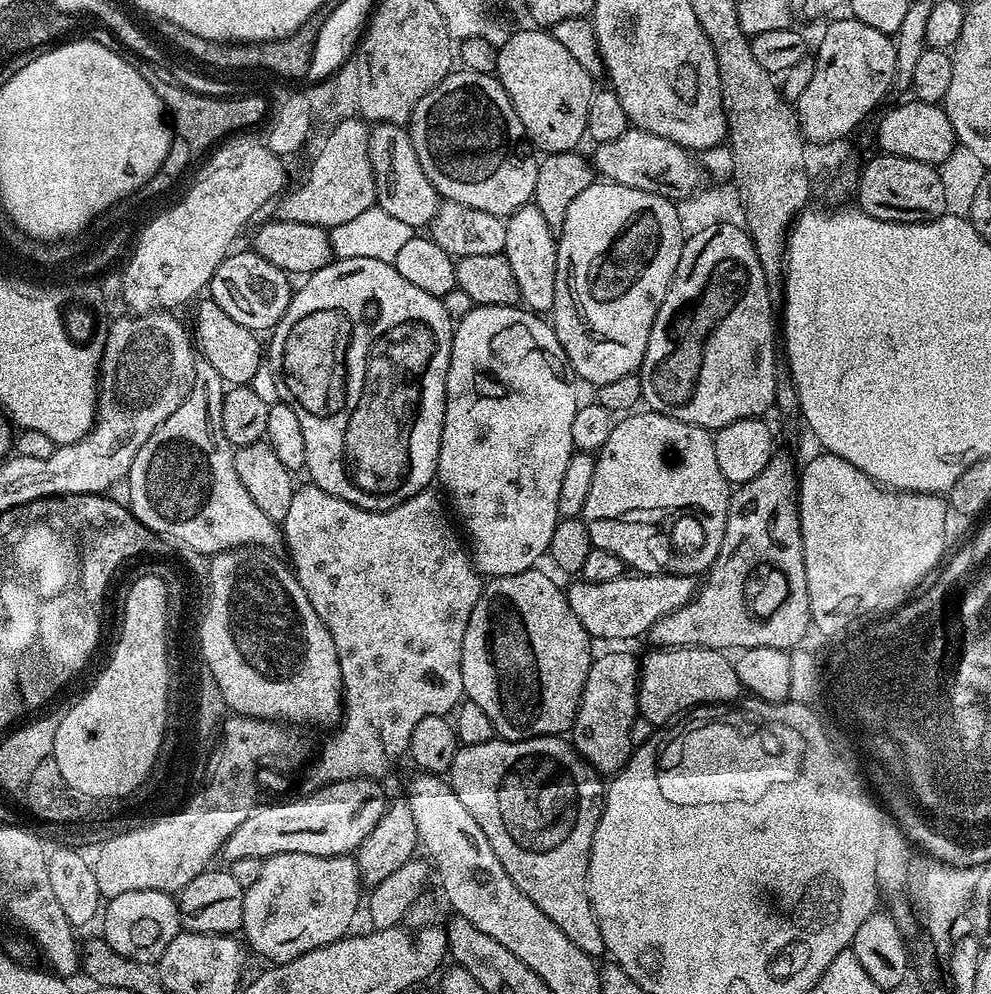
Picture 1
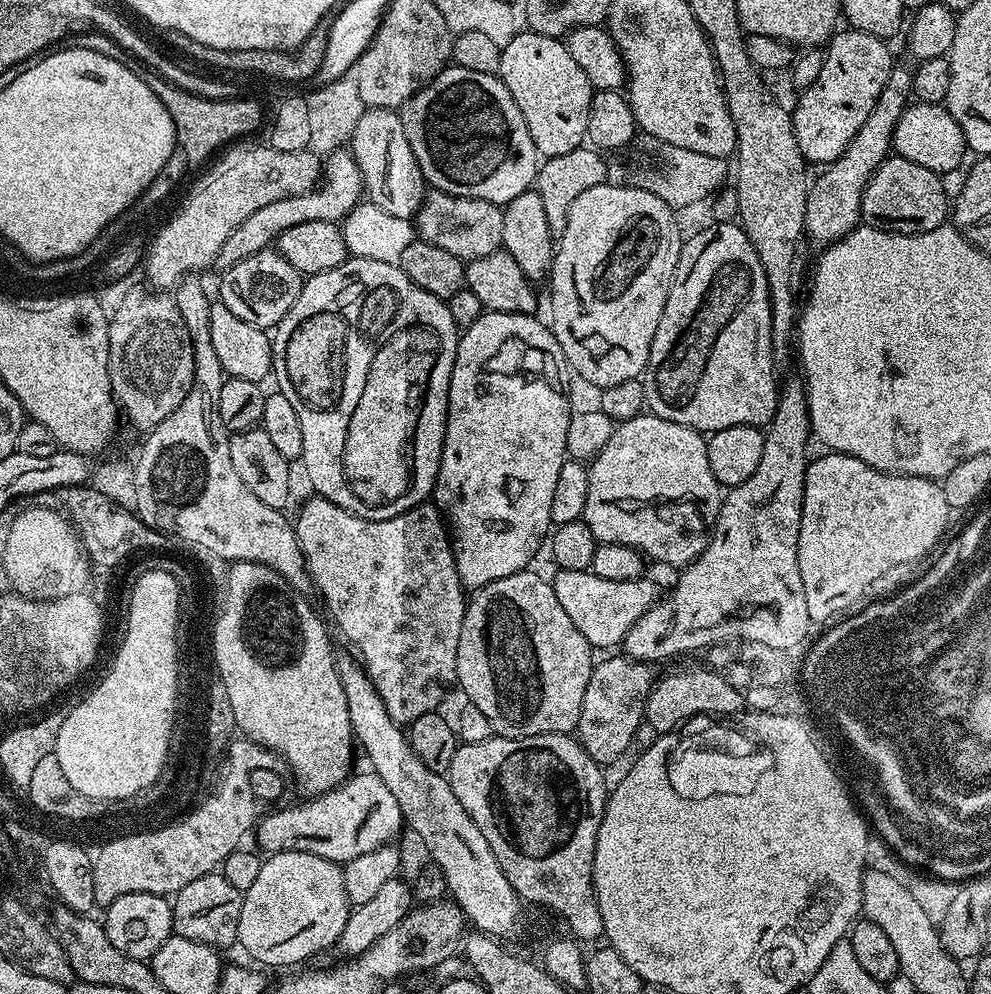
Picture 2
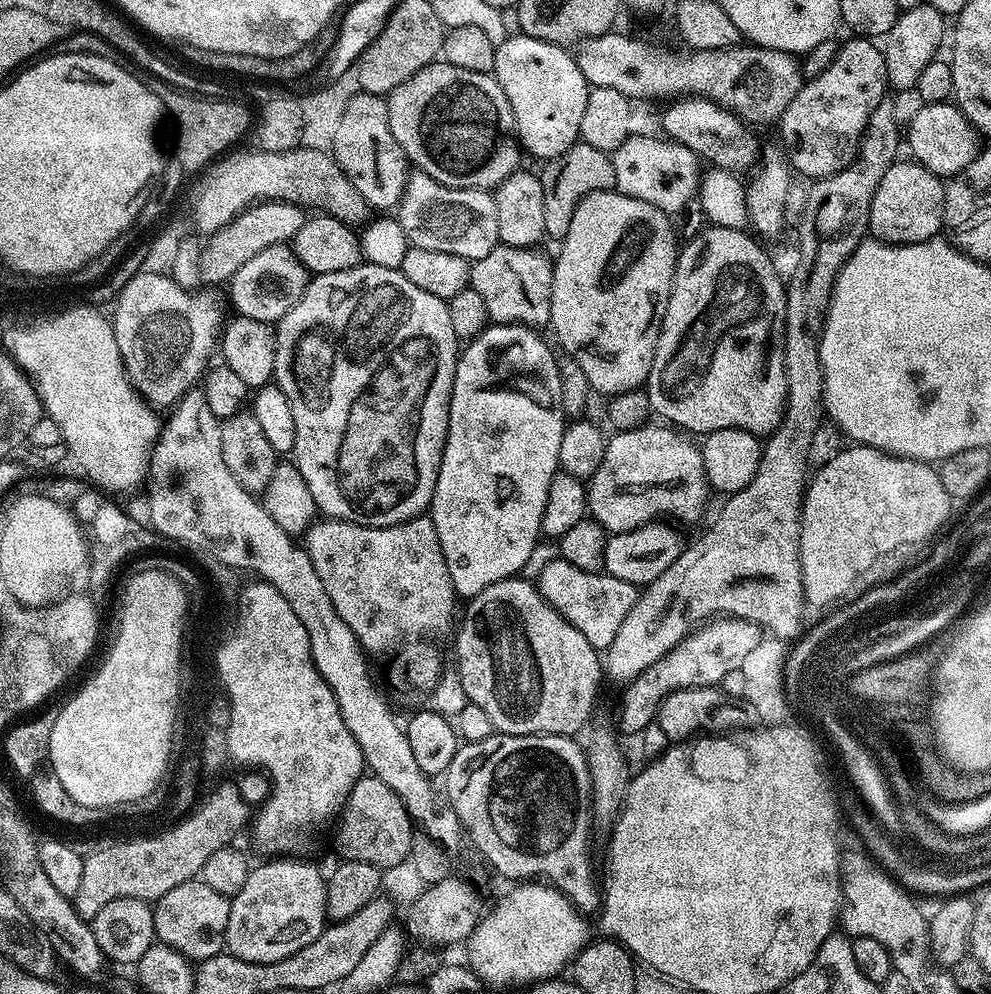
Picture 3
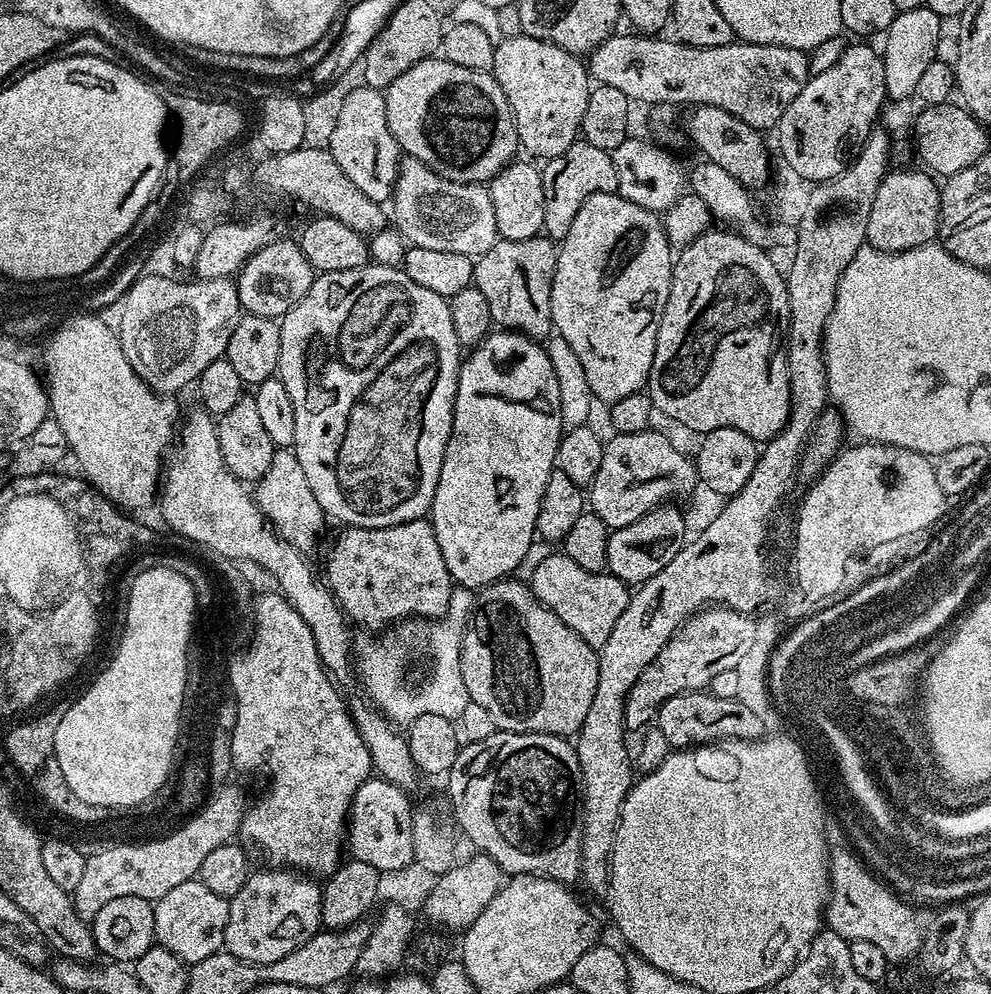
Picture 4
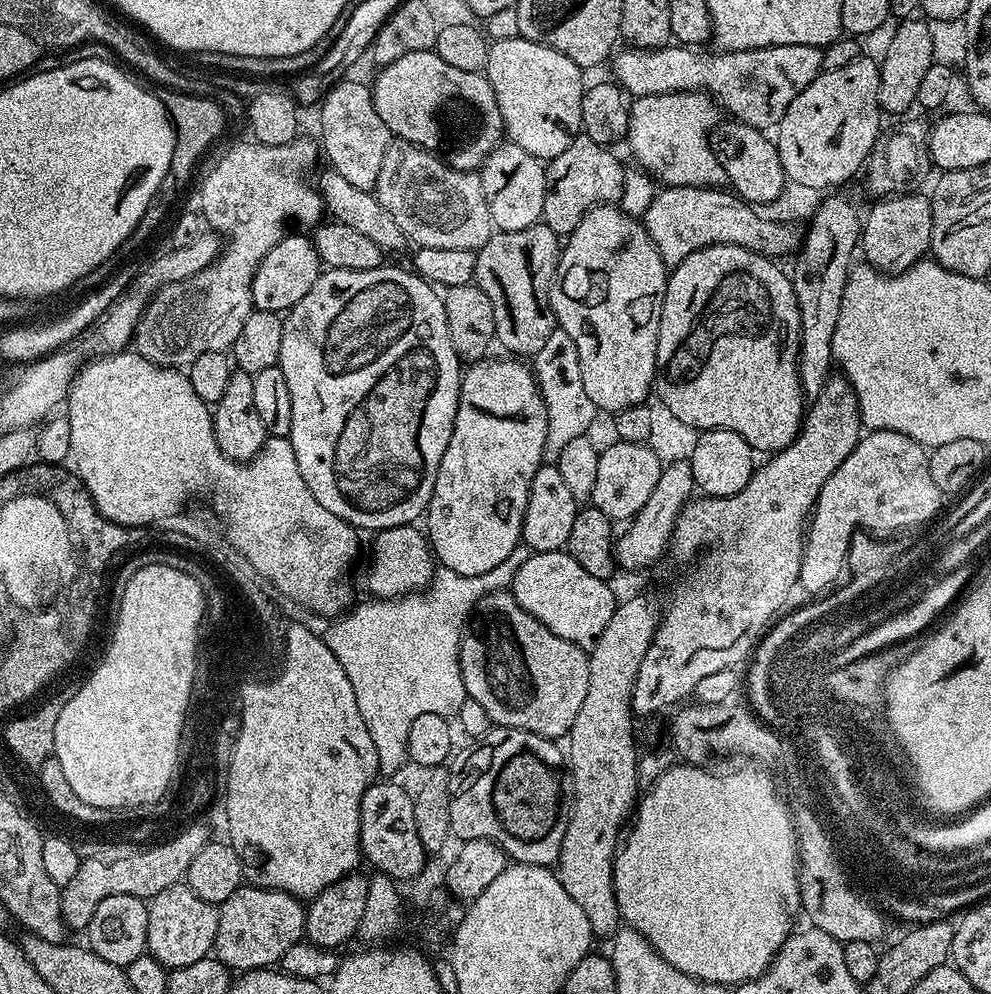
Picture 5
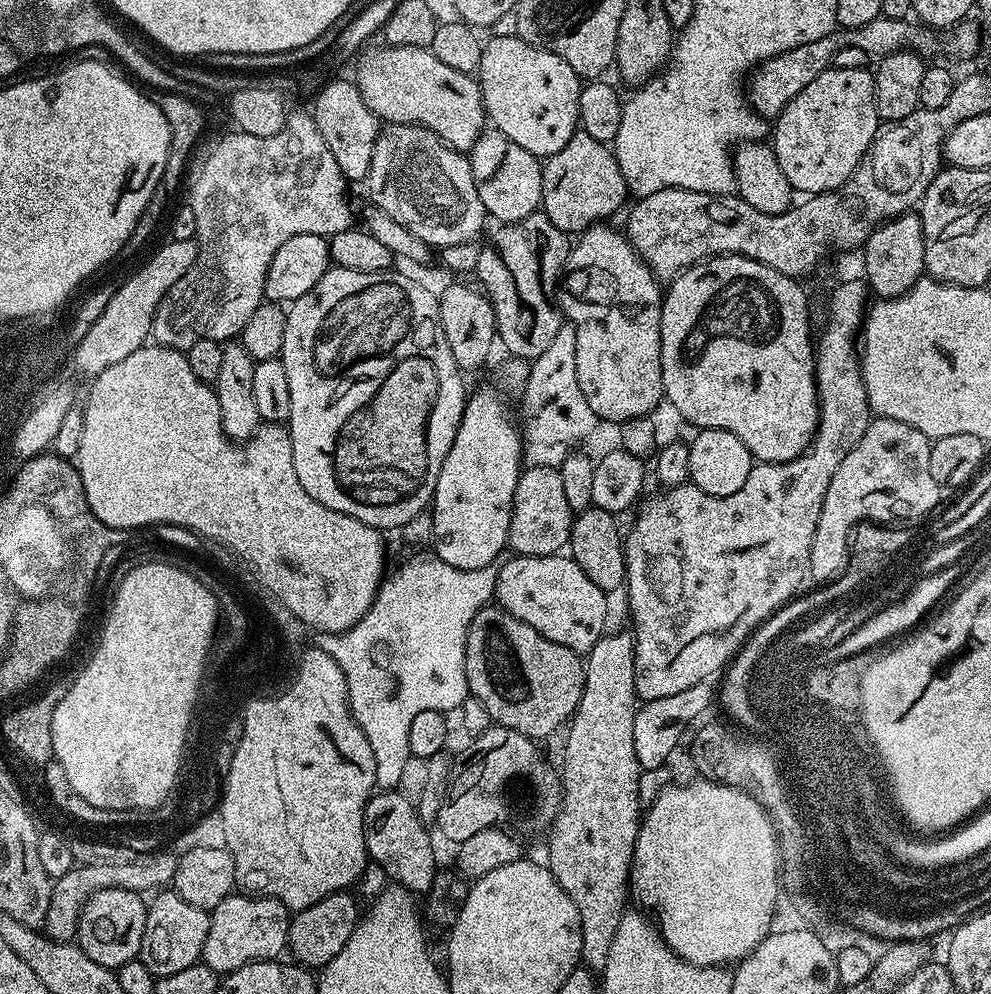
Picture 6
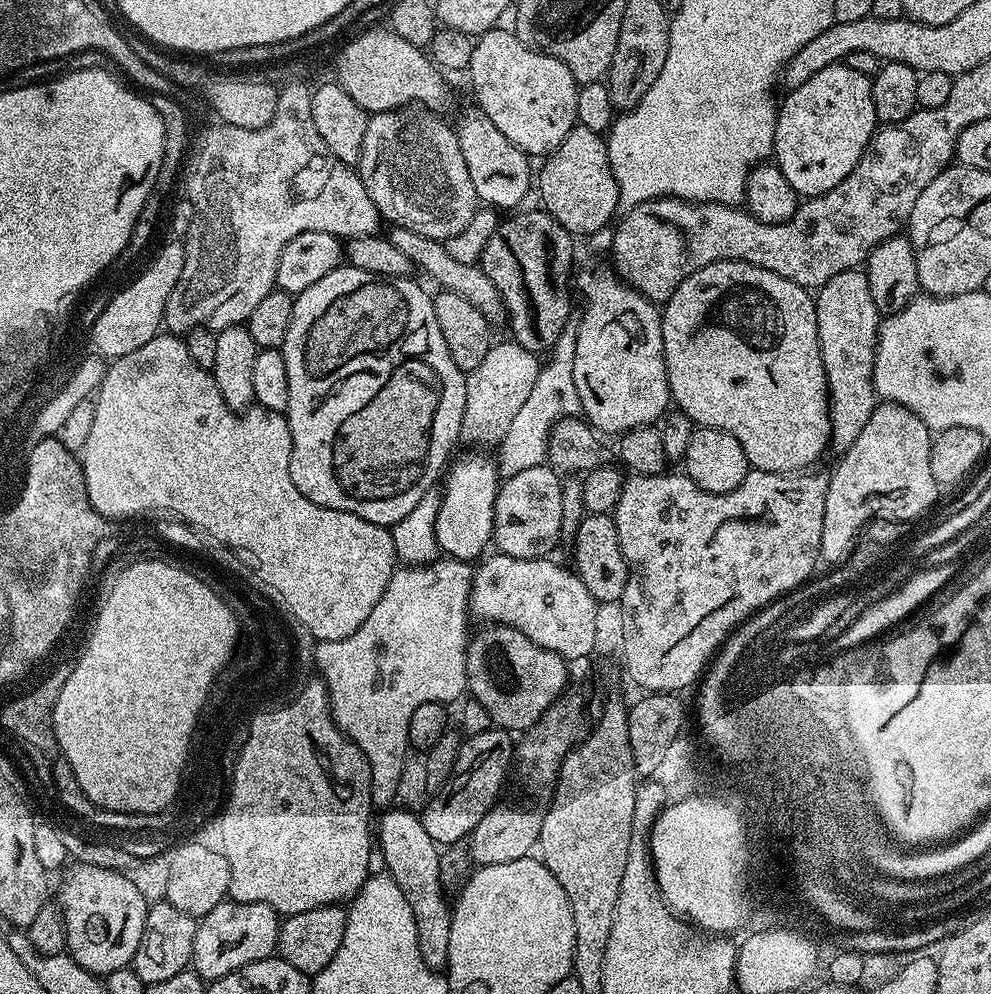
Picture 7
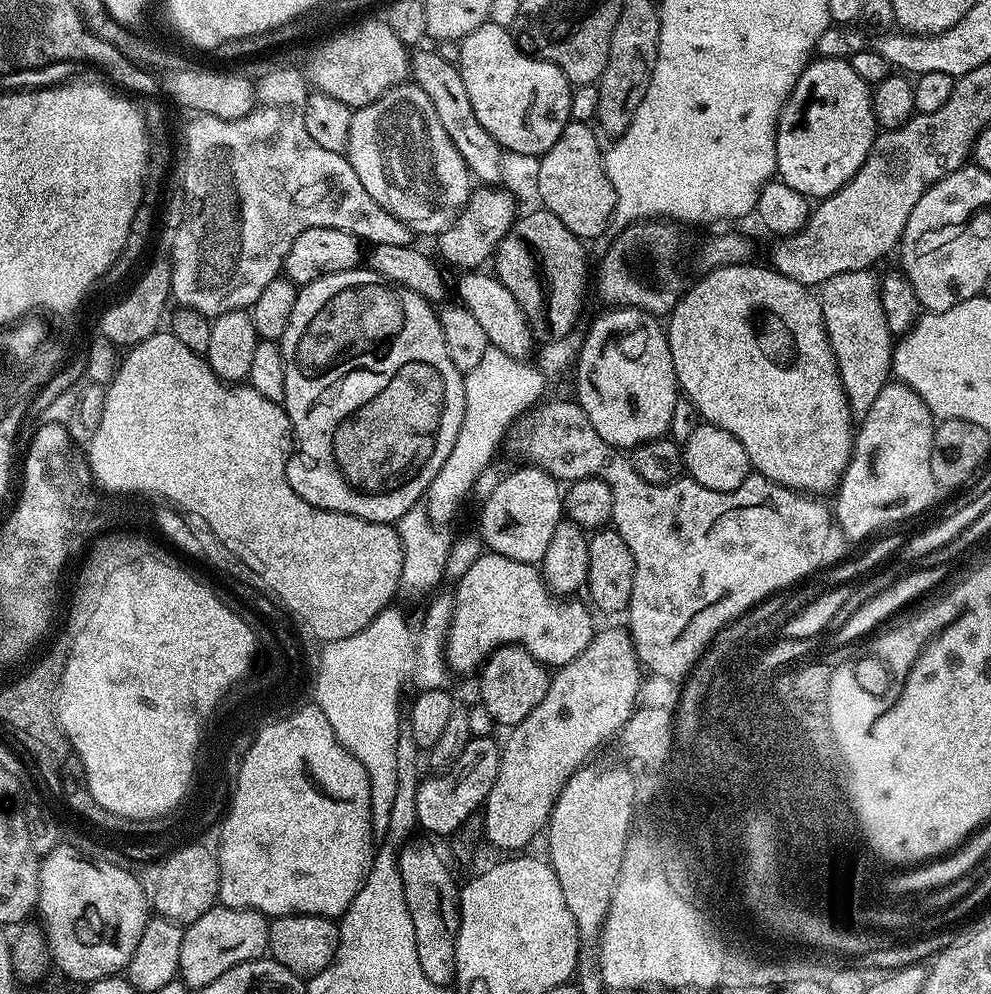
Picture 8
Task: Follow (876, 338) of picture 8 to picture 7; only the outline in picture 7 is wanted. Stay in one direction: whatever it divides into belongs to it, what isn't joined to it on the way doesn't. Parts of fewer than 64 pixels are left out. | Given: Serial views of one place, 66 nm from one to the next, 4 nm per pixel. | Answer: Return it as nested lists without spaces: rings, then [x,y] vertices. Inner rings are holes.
[[[860,270],[834,274],[834,278],[818,289],[814,299],[820,353],[828,383],[828,413],[832,423],[830,448],[833,453],[843,454],[858,442],[858,434],[862,434],[866,422],[870,422],[870,414],[878,403],[872,375],[882,317],[870,295],[868,277]]]

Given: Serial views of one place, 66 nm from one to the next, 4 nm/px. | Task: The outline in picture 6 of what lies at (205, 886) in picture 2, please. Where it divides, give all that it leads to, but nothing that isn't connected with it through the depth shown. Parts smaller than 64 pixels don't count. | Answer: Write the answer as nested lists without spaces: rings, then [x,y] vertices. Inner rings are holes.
[[[160,890],[147,901],[146,926],[142,934],[142,946],[140,947],[139,960],[144,963],[146,970],[150,970],[153,976],[159,978],[178,974],[178,970],[186,970],[186,966],[194,966],[201,963],[204,947],[206,946],[206,934],[210,932],[209,909],[190,906],[186,898],[182,898],[174,890]]]

